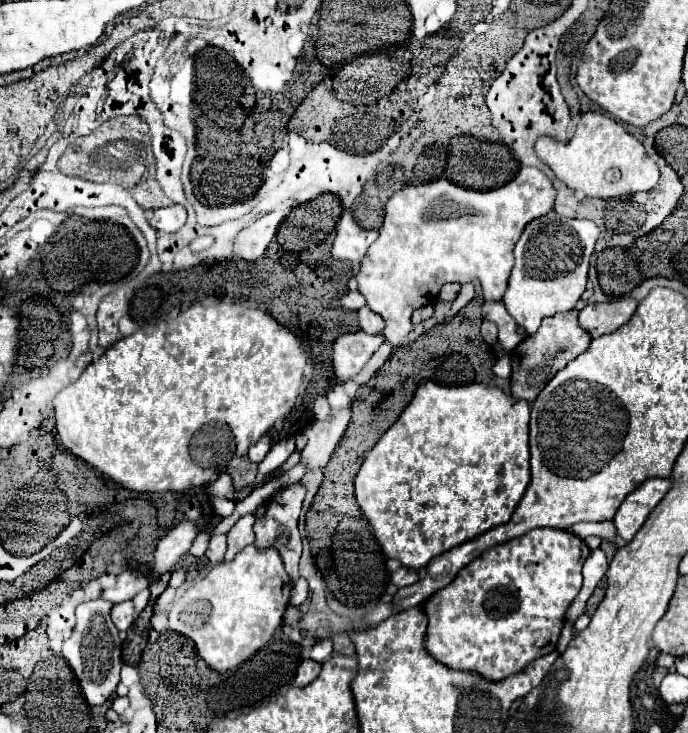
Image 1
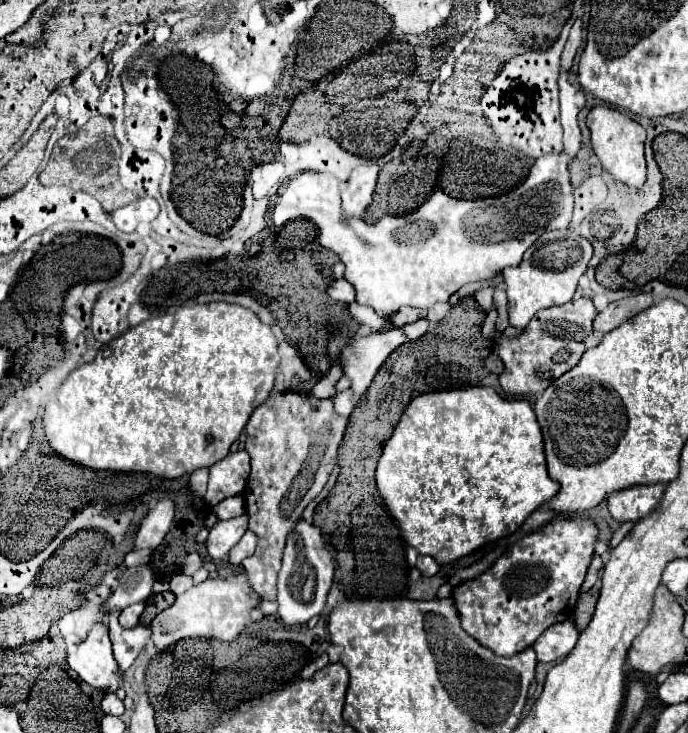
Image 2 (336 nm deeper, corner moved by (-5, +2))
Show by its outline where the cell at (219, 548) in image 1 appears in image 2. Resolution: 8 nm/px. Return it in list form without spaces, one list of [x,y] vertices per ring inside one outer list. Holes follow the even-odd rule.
[[[240,515],[240,517],[228,519],[228,521],[218,521],[210,529],[210,535],[208,535],[208,541],[206,541],[208,555],[214,561],[226,557],[228,551],[242,539],[246,529],[248,529],[248,515]]]

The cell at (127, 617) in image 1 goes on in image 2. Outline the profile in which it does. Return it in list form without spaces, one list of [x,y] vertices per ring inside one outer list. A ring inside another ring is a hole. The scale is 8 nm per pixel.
[[[136,603],[136,605],[130,605],[126,607],[122,613],[120,613],[120,625],[122,627],[136,627],[140,623],[140,615],[144,611],[144,603]]]

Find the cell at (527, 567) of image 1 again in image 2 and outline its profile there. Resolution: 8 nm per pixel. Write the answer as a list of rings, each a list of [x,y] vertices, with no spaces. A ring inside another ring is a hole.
[[[556,519],[554,523],[542,527],[540,531],[522,537],[516,545],[510,547],[506,555],[502,555],[478,579],[470,579],[454,587],[452,599],[460,613],[462,629],[500,657],[510,657],[532,647],[534,641],[552,623],[570,619],[574,605],[578,601],[580,587],[586,577],[586,569],[594,555],[596,535],[598,535],[598,527],[594,525],[592,519]]]

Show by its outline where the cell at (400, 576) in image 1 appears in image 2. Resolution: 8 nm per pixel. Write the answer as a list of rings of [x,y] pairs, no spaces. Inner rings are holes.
[[[418,555],[416,569],[418,569],[424,577],[432,577],[432,575],[436,575],[436,573],[440,571],[440,565],[438,565],[432,557],[428,557],[428,555]]]

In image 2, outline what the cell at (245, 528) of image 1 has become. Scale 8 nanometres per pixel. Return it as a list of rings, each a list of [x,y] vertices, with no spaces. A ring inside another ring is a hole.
[[[248,531],[248,533],[244,533],[244,537],[240,539],[240,543],[236,543],[236,545],[230,549],[230,553],[228,553],[230,563],[232,563],[232,565],[240,565],[246,557],[250,557],[250,555],[254,553],[254,549],[256,549],[256,535],[254,535],[252,531]]]

